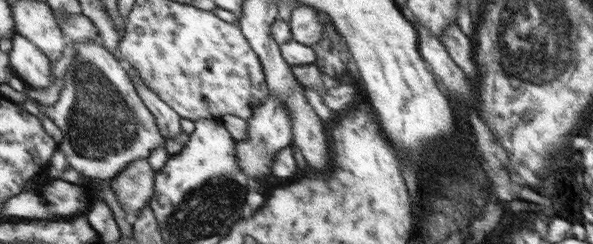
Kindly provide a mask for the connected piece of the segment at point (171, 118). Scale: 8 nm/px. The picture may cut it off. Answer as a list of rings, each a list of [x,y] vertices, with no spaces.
[[[128,70],[128,73],[137,87],[138,95],[155,115],[160,134],[166,140],[177,138],[179,134],[183,134],[182,116],[176,110],[173,110],[154,90],[151,90],[139,75],[135,75],[130,70]]]

